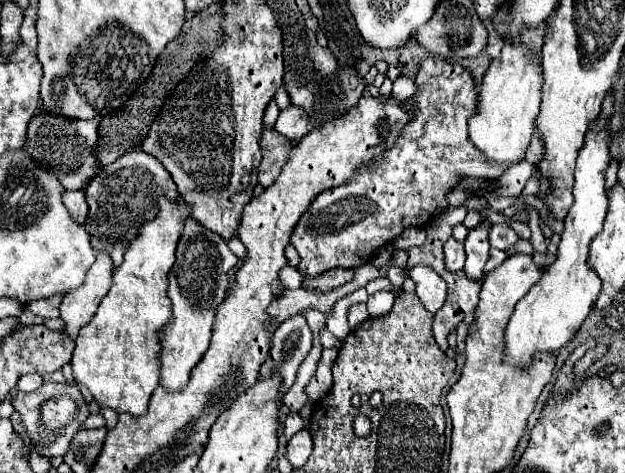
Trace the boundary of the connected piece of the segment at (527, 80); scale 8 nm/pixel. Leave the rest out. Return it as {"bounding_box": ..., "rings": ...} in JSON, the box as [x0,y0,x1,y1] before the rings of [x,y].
{"bounding_box":[469,42,541,166],"rings":[[[507,42],[501,56],[491,62],[491,66],[483,76],[477,98],[477,112],[469,118],[469,140],[489,162],[495,162],[499,166],[523,162],[525,150],[533,136],[535,118],[539,114],[539,102],[541,102],[541,62],[533,62],[521,42],[515,42],[513,46],[509,46]]]}

